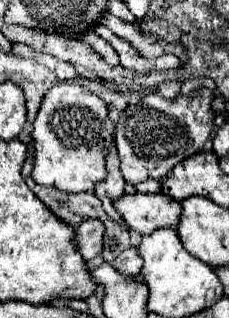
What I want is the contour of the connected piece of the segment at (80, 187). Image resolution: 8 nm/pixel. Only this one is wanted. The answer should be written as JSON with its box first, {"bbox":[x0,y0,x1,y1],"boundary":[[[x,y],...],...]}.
{"bbox":[33,82,113,192],"boundary":[[[59,82],[41,100],[37,118],[33,120],[33,180],[41,186],[51,186],[63,192],[93,192],[93,188],[105,180],[105,152],[113,140],[113,122],[107,116],[107,104],[77,84]]]}

